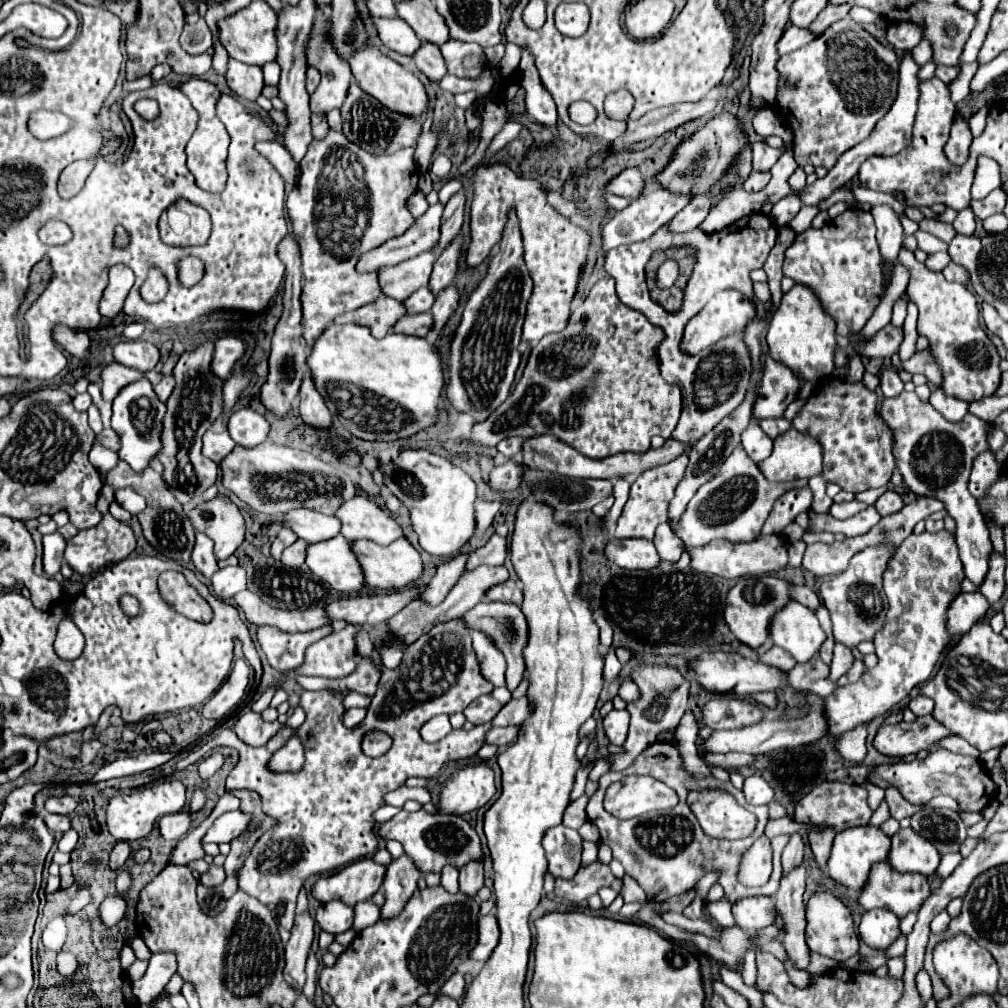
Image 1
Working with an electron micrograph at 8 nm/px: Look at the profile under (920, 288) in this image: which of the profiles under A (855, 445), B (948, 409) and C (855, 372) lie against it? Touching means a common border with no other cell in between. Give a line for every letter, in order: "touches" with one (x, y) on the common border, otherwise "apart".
A: apart
B: touches (952, 395)
C: apart

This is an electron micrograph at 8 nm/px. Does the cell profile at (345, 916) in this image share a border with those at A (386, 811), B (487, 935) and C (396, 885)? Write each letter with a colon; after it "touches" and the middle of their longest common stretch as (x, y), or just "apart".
A: apart
B: apart
C: apart

